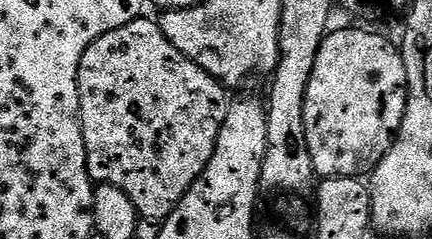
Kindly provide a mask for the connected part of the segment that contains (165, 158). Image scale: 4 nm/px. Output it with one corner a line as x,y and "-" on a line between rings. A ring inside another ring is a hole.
148,17
131,21
103,37
99,37
99,41
92,43
87,49
87,53
83,53
81,58
77,88
79,89
79,109
81,110
81,132
87,153
89,178
97,185
106,183
115,185
115,189
123,189
123,193
127,193
127,197
131,197
131,205
135,205
138,216
142,220
163,221
177,208
179,201
183,201
187,189
191,189
191,185
199,177
199,173
203,173
203,169
207,169
207,161
211,161
211,157
215,153
215,141
219,137
219,129
223,129
223,121
229,112
230,92
215,77
211,77
211,73
199,69
199,65
195,65
195,61
183,57
183,53
179,53
179,49
175,49
175,45
171,45
171,41
167,41
160,22
153,20
152,23

